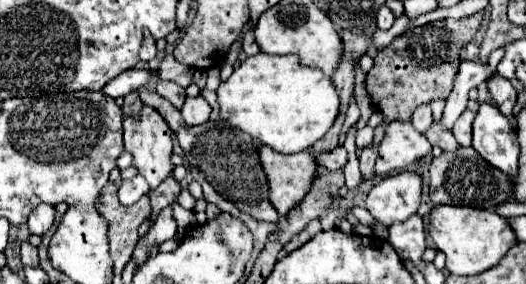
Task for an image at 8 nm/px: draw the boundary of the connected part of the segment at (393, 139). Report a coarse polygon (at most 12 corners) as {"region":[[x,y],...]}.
{"region":[[394,121],[376,159],[376,175],[406,169],[430,153],[424,133]]}

